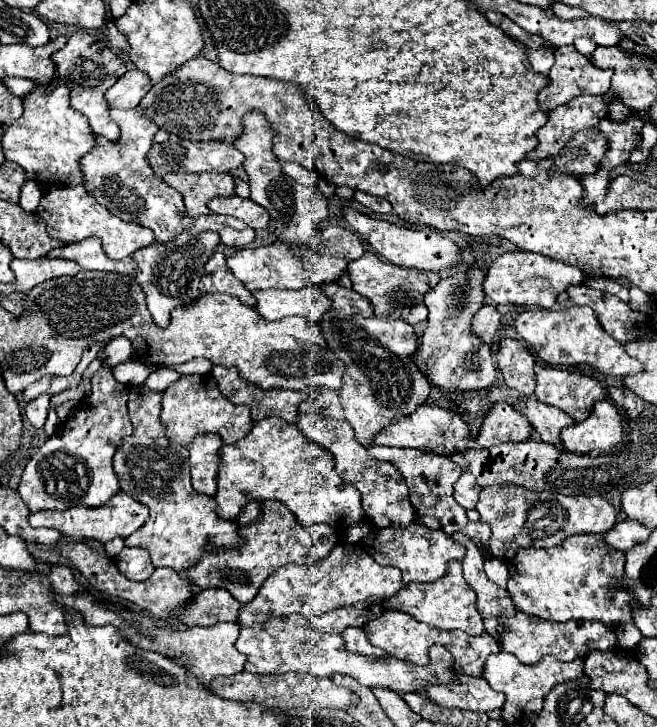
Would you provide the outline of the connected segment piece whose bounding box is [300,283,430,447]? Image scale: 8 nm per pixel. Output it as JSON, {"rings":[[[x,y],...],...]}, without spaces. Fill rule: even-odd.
{"rings":[[[326,283],[322,289],[332,299],[332,309],[320,321],[322,333],[330,349],[346,363],[346,373],[342,389],[318,389],[302,401],[300,411],[344,419],[356,429],[356,437],[364,447],[374,445],[374,435],[380,429],[414,413],[430,393],[428,379],[410,361],[410,353],[418,349],[418,337],[414,327],[402,319],[386,321],[376,317],[370,299],[352,289],[344,289],[338,283]]]}

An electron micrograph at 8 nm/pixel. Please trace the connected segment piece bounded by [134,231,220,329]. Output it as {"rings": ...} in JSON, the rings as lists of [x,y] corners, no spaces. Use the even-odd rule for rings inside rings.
{"rings":[[[204,231],[198,235],[180,233],[176,241],[170,241],[168,245],[154,243],[134,253],[134,259],[138,263],[136,281],[146,293],[148,311],[152,313],[154,323],[158,327],[166,329],[166,325],[170,325],[172,309],[192,305],[200,297],[200,277],[204,273],[204,265],[208,257],[216,251],[218,243],[220,243],[218,233],[212,233],[212,231]]]}

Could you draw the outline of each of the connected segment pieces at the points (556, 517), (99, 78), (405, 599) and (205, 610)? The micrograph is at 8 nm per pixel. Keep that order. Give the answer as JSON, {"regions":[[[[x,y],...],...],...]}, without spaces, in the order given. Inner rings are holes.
{"regions":[[[[492,485],[490,489],[482,489],[478,505],[474,509],[480,513],[480,521],[490,525],[492,537],[488,541],[488,551],[504,561],[510,561],[510,557],[514,557],[520,547],[554,547],[578,533],[604,533],[616,523],[616,509],[602,497],[564,497],[560,493],[538,493],[516,485]]],[[[78,29],[68,39],[66,47],[56,51],[52,55],[52,59],[56,61],[60,81],[64,81],[66,87],[70,87],[72,109],[80,111],[88,119],[88,123],[96,135],[108,137],[110,141],[118,141],[120,129],[110,117],[110,107],[108,107],[108,101],[104,99],[104,93],[126,73],[124,61],[116,53],[112,53],[112,49],[108,49],[104,43],[100,43],[94,35],[84,33],[82,29]]],[[[452,561],[448,565],[446,575],[442,575],[438,581],[432,583],[410,583],[404,585],[396,597],[390,597],[386,603],[386,609],[398,609],[404,613],[414,615],[418,621],[428,623],[436,629],[460,629],[468,635],[480,635],[484,633],[484,621],[476,607],[476,593],[466,585],[466,579],[462,577],[462,565],[458,561]]],[[[204,589],[196,595],[196,599],[186,605],[180,615],[182,621],[190,627],[194,625],[216,625],[220,621],[238,621],[238,611],[242,603],[238,603],[230,591],[226,589]]]]}

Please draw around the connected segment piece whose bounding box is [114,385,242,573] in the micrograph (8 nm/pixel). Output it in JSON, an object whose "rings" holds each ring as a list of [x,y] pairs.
{"rings":[[[144,385],[130,391],[128,411],[134,433],[118,447],[114,455],[114,471],[120,479],[120,489],[150,509],[150,519],[126,539],[126,545],[148,549],[154,567],[172,567],[182,573],[204,557],[206,545],[216,549],[238,549],[242,537],[238,535],[236,521],[218,517],[214,499],[192,489],[188,449],[168,441],[166,429],[160,421],[160,399],[160,393],[154,393]]]}

